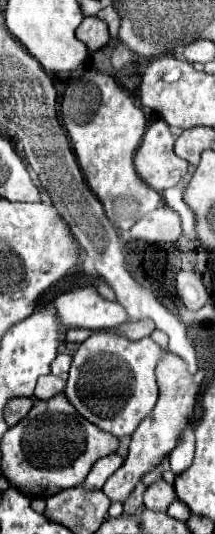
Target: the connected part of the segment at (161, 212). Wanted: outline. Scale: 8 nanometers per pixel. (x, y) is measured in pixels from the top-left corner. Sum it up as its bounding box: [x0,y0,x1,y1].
[131,205,181,243]

